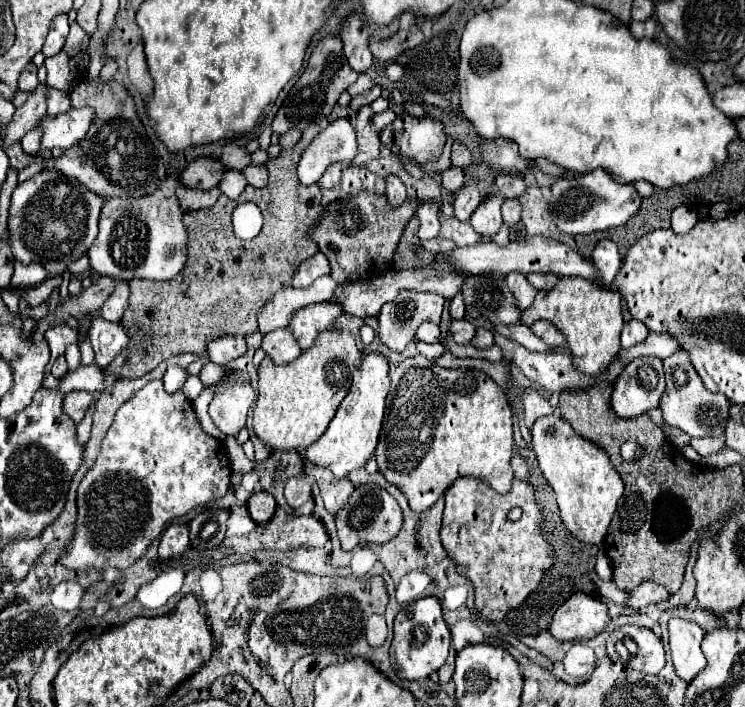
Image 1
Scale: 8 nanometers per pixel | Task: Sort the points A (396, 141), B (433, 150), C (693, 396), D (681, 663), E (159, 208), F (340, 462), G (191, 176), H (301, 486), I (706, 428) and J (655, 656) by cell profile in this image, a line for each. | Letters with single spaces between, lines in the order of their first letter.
A B
C I
D
E
F
G
H
J

